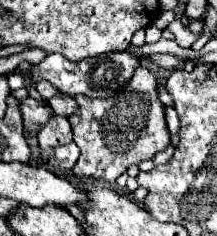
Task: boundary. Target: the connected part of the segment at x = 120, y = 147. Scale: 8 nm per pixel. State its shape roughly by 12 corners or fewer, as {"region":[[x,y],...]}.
{"region":[[139,64],[111,98],[75,98],[75,176],[115,182],[169,146]]}

